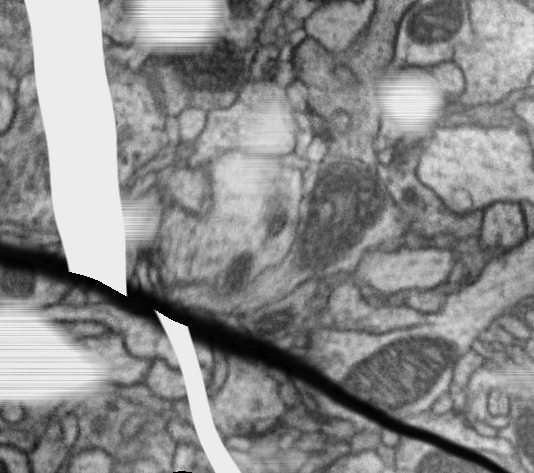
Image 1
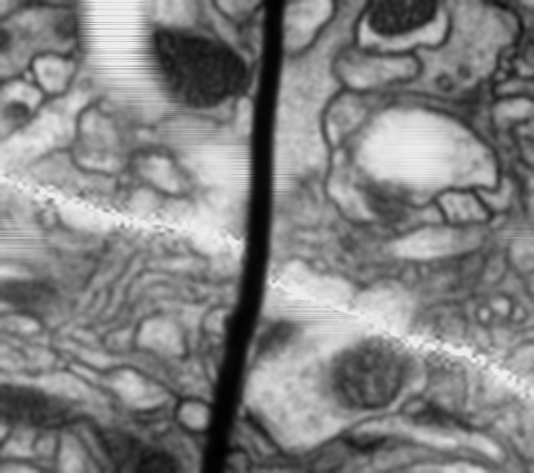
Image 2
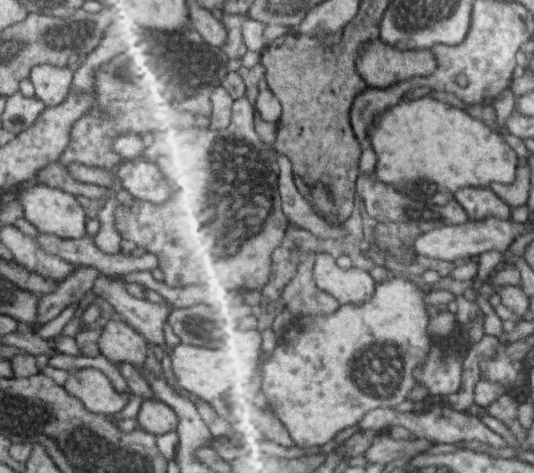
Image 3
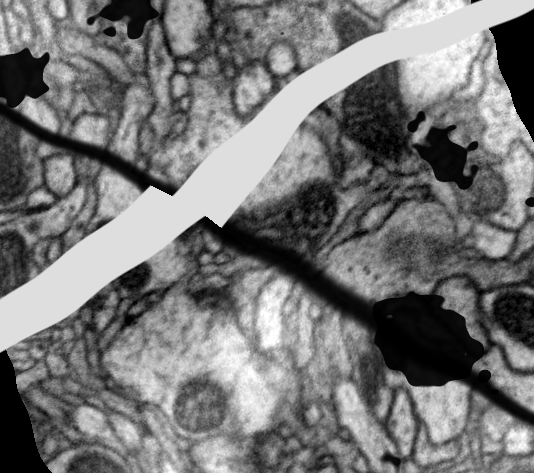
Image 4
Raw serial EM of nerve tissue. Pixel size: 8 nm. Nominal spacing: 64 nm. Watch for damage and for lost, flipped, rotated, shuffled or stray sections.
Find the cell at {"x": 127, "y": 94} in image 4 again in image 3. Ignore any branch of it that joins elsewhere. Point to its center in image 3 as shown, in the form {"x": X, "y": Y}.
{"x": 148, "y": 318}

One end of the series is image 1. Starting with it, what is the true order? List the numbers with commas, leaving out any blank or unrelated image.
1, 2, 3, 4

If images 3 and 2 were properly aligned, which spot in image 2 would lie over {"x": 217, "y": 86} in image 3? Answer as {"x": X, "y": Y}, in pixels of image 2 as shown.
{"x": 240, "y": 94}

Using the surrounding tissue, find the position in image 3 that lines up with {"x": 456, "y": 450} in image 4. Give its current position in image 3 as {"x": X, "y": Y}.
{"x": 526, "y": 163}

